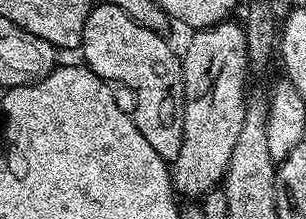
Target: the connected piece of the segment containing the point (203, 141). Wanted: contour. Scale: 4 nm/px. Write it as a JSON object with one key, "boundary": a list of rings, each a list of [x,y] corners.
{"boundary":[[[228,19],[219,22],[218,25],[211,25],[208,29],[200,29],[194,34],[195,37],[187,45],[187,50],[182,50],[181,60],[183,62],[183,142],[181,143],[181,151],[177,155],[177,159],[173,162],[171,169],[171,184],[175,187],[176,194],[187,196],[187,199],[199,199],[209,190],[216,188],[227,176],[227,168],[229,167],[229,159],[233,155],[233,146],[237,143],[237,135],[241,132],[241,123],[245,123],[245,94],[247,89],[247,69],[249,70],[249,62],[247,59],[247,48],[245,47],[245,31],[242,24],[236,23],[234,20]]]}

